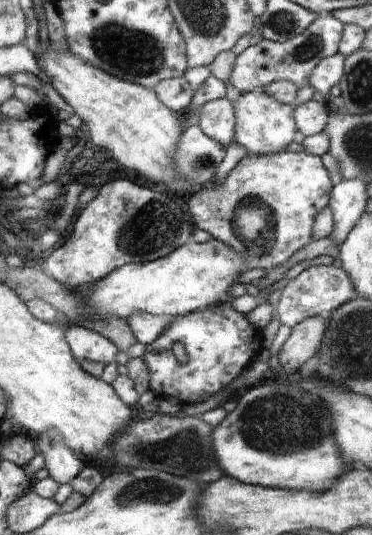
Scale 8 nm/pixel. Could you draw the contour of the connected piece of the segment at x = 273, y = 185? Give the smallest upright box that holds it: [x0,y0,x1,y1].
[188,150,332,271]

